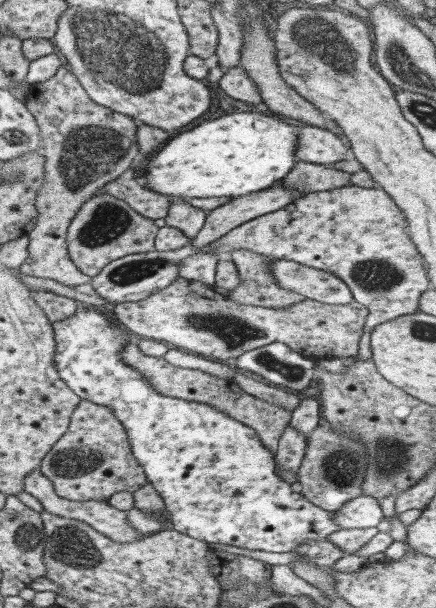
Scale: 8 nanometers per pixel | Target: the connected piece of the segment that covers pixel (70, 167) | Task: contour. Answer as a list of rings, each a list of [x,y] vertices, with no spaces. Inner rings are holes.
[[[66,65],[57,68],[49,80],[31,85],[24,103],[41,135],[43,148],[40,153],[44,158],[45,174],[35,200],[36,223],[25,234],[31,262],[21,263],[18,270],[24,275],[48,278],[63,286],[89,283],[91,277],[79,272],[69,258],[66,228],[77,209],[95,196],[106,182],[128,173],[131,160],[139,153],[137,123],[129,116],[94,104]]]

